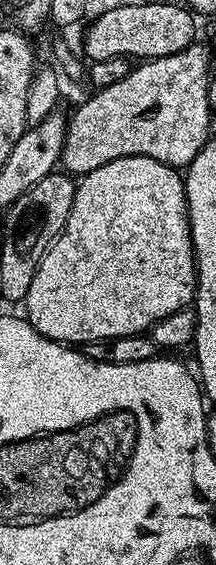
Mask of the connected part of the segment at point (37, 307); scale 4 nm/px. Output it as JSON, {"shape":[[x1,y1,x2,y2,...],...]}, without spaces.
{"shape":[[128,155,119,157,119,161,107,161,107,165,99,165,99,169,80,176,75,201,71,205,71,213,63,225,61,234,53,240,53,243,45,250,45,256,39,261,35,281,31,281,31,289,27,289,23,308,25,307,24,314,29,324,49,339,55,339,58,343,66,345,86,345,91,342,148,332,159,321,163,321,163,317,171,317,171,313,190,306,196,294,197,262,193,260,193,242,189,232,189,206,185,200,185,181,182,172,176,167,163,165,163,161,155,161,151,157]]}

